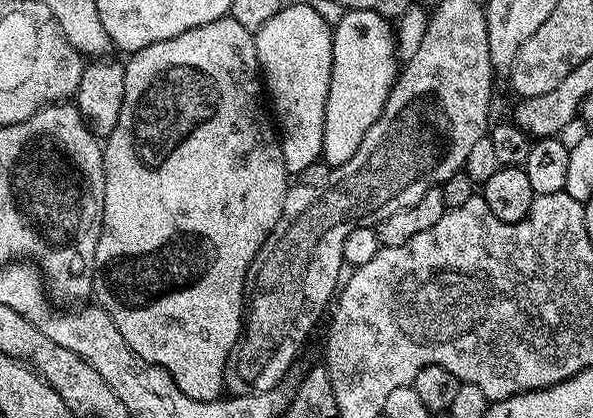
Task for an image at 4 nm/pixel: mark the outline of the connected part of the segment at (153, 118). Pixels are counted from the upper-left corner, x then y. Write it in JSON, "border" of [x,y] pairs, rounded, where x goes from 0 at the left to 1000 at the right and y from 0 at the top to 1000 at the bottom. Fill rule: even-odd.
{"border":[[[383,38],[351,57],[337,57],[331,67],[317,67],[304,77],[304,86],[250,105],[250,115],[224,122],[218,139],[219,148],[211,151],[209,172],[209,249],[202,258],[196,306],[177,323],[172,352],[175,517],[159,605],[155,713],[182,746],[182,756],[189,756],[189,766],[196,766],[196,785],[202,785],[202,804],[209,804],[209,823],[216,823],[216,833],[229,842],[229,852],[268,876],[272,885],[282,885],[310,947],[324,947],[324,957],[366,962],[378,943],[381,864],[408,794],[415,653],[425,622],[438,603],[445,574],[455,562],[459,545],[465,545],[486,452],[476,344],[445,251],[445,201],[435,163],[428,81],[418,67],[398,57],[395,43]]]}

